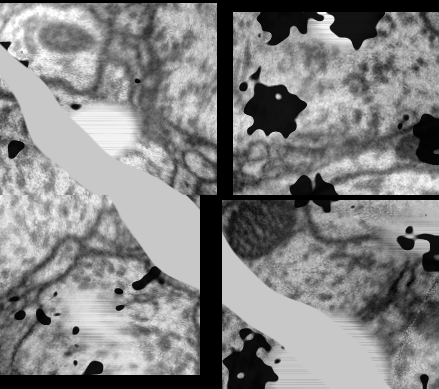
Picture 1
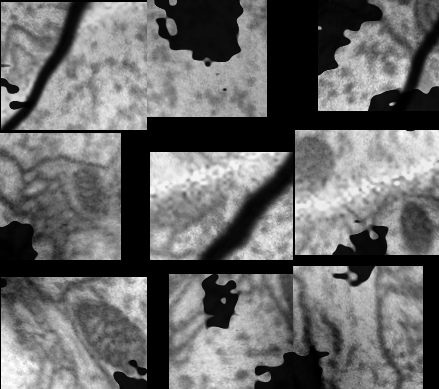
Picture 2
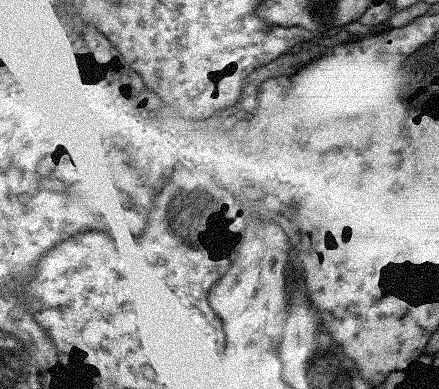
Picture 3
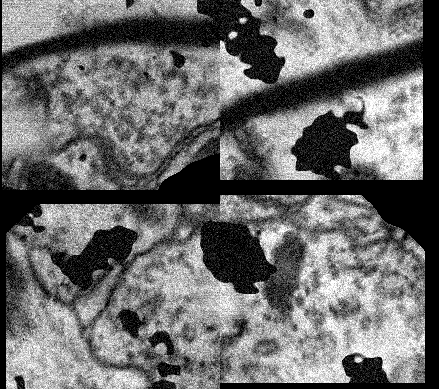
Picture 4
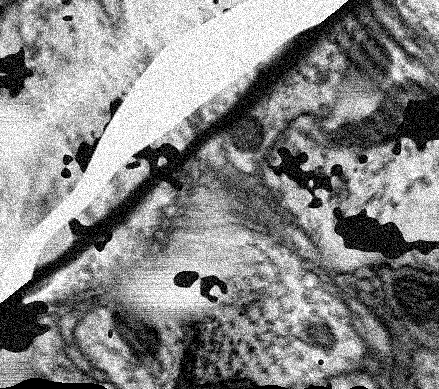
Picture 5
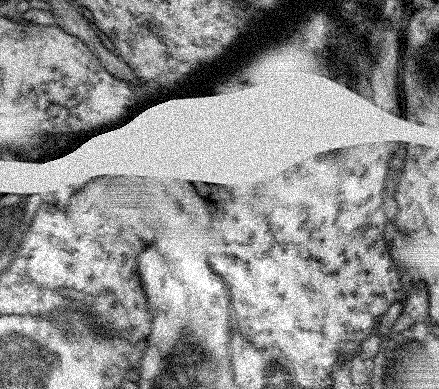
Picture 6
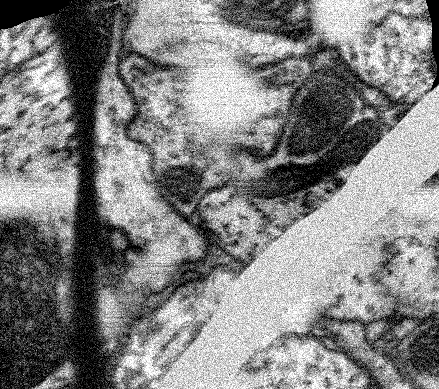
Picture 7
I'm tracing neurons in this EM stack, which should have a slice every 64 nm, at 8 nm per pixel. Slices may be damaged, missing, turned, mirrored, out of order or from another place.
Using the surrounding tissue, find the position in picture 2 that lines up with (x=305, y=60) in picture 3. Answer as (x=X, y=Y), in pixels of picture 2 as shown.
(x=170, y=213)

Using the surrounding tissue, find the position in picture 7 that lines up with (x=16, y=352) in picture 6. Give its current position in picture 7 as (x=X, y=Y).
(x=285, y=17)

